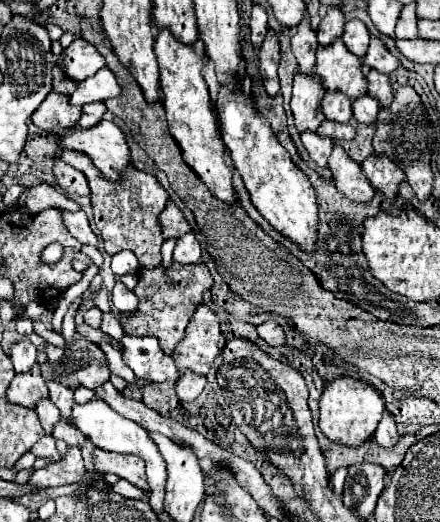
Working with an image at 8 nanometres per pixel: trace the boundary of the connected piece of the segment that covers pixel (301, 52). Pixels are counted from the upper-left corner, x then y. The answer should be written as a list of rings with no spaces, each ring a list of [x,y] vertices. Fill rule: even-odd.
[[[306,17],[296,27],[296,35],[292,35],[290,45],[298,61],[298,71],[302,75],[310,75],[314,71],[314,55],[318,49],[318,41],[316,41],[316,31],[310,29],[310,21],[306,21]]]

